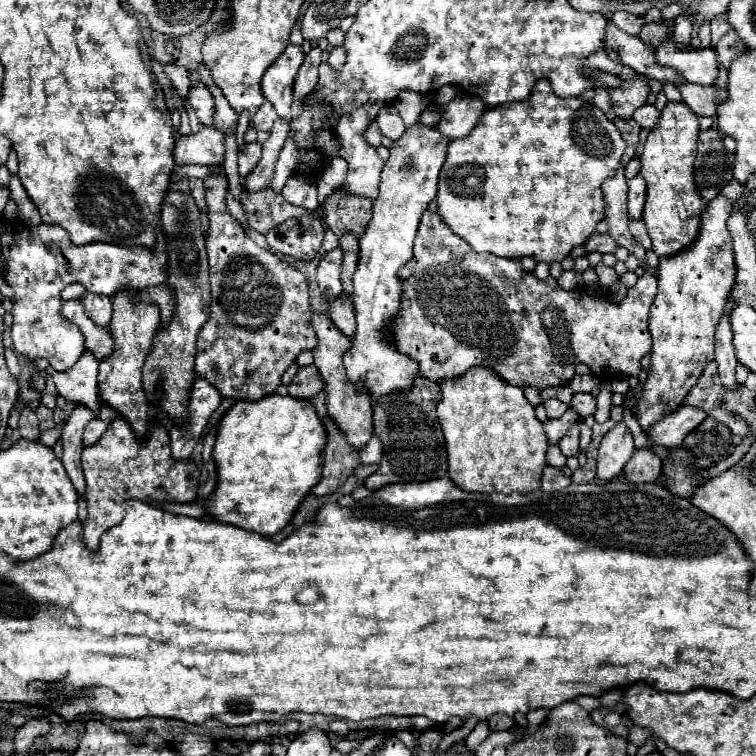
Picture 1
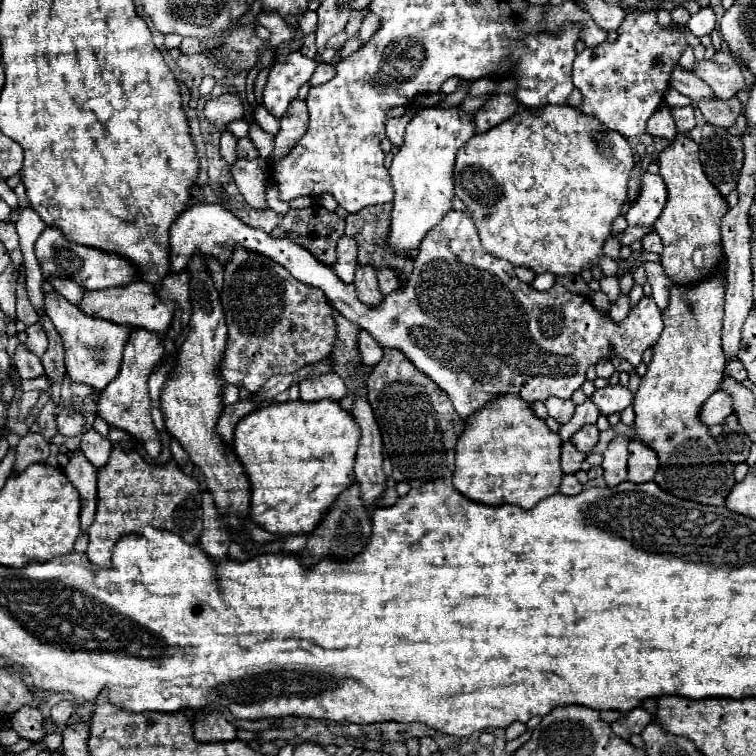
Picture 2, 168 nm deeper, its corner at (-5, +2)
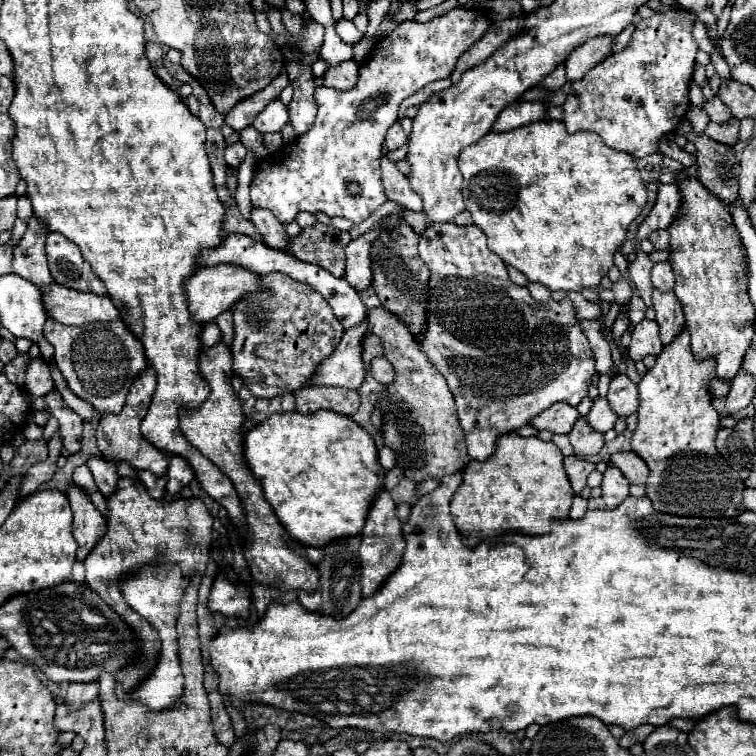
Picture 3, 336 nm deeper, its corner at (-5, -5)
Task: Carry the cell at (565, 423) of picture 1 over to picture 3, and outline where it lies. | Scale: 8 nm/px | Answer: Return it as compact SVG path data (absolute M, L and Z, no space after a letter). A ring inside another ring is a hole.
M597 397L597 399L593 401L591 411L589 411L585 417L581 417L581 419L585 419L595 431L605 433L605 431L613 429L617 415L611 411L611 407L609 407L609 403L607 403L605 397Z

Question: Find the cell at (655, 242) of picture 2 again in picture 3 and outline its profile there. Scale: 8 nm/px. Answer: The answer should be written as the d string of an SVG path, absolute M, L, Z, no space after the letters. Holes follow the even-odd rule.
M659 261L659 263L653 265L651 281L653 281L653 287L657 287L661 291L671 291L673 289L675 275L673 275L673 269L671 269L669 261Z

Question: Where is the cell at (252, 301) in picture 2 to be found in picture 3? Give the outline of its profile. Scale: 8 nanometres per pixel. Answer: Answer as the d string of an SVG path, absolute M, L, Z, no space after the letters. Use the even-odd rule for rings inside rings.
M269 273L259 277L259 291L243 295L231 309L235 337L231 343L233 353L233 373L243 379L245 387L255 397L281 397L303 387L315 373L315 367L329 357L343 337L343 327L333 315L329 303L309 285L293 281L285 273Z

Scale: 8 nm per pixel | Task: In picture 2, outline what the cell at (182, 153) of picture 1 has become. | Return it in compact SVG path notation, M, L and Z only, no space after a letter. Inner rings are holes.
M257 158L257 160L237 160L231 166L233 178L237 182L237 188L245 202L255 208L255 210L267 210L267 196L265 196L265 184L267 184L267 162Z

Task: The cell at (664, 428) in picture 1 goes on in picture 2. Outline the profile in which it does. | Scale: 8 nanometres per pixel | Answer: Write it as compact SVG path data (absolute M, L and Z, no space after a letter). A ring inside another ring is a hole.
M717 390L701 408L701 422L705 422L709 428L715 424L723 424L723 420L733 414L733 400L727 392Z

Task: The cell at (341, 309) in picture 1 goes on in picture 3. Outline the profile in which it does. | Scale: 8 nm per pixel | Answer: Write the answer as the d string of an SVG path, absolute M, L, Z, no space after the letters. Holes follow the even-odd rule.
M373 357L373 361L371 361L371 375L379 383L387 385L387 383L393 381L393 367L391 367L391 363L385 357Z

